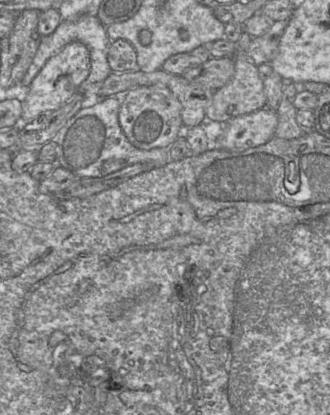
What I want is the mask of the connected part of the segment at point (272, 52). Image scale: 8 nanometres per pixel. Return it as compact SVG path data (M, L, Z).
M289 19L275 21L265 34L251 39L248 46L248 56L255 65L271 63L277 56L280 39L288 22Z

